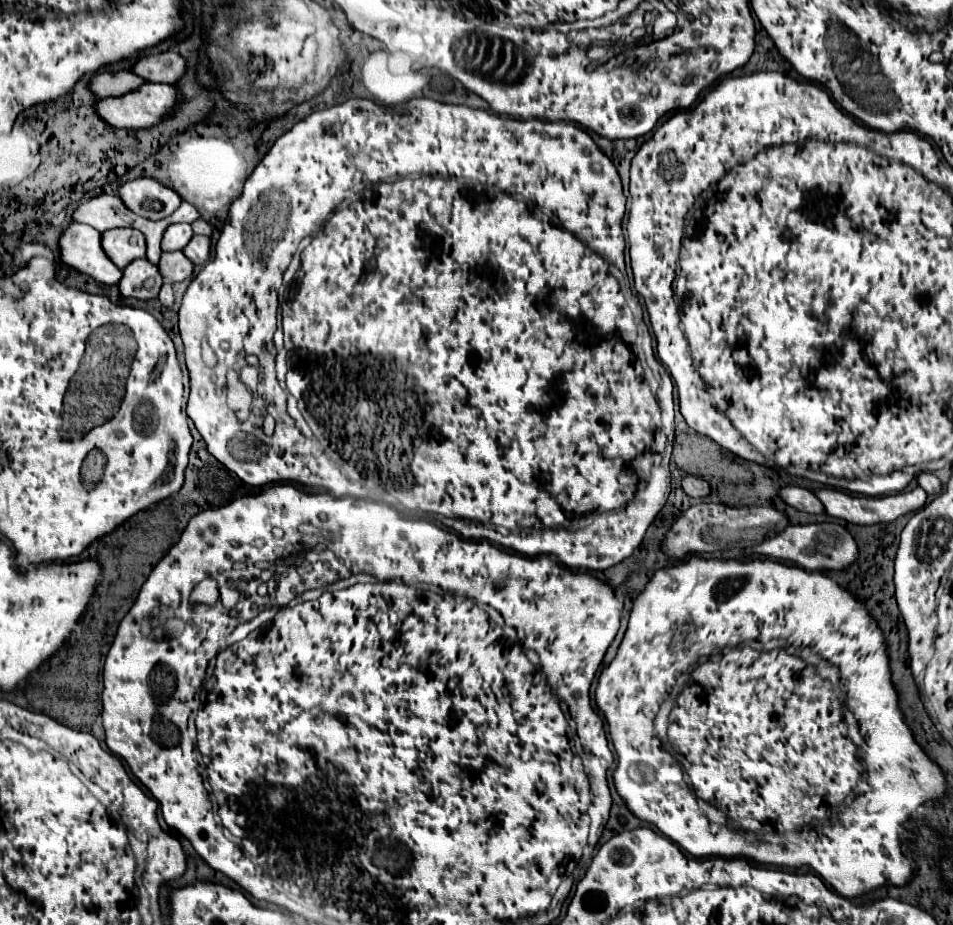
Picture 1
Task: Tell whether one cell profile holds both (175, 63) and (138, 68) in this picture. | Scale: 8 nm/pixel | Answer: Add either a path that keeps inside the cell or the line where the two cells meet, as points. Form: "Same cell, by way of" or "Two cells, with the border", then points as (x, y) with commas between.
Same cell, by way of (167, 57)

